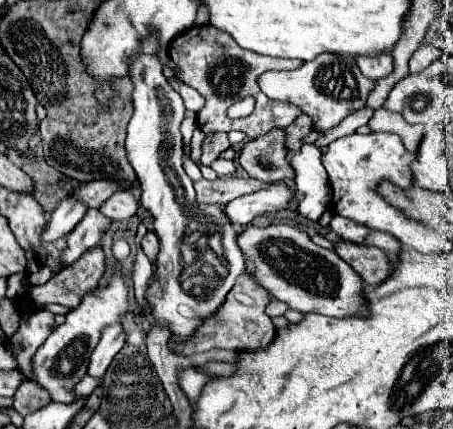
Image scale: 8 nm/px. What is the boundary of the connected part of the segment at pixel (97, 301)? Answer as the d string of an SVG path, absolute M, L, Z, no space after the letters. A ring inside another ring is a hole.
M119 270L107 280L105 286L97 286L95 290L87 292L81 298L81 304L67 314L65 324L57 326L51 332L51 336L45 340L45 344L41 344L41 348L37 350L37 356L33 358L35 382L39 382L41 386L49 390L53 402L63 402L63 404L73 402L71 390L87 374L89 356L101 338L101 330L115 322L123 322L129 312L127 292L129 292L127 274L125 270Z

